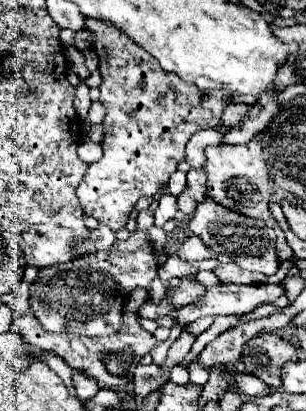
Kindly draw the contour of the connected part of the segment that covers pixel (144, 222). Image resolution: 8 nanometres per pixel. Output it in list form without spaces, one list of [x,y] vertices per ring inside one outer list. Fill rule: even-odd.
[[[144,209],[136,217],[138,227],[126,241],[116,241],[108,251],[96,251],[82,255],[66,265],[44,267],[38,271],[36,281],[30,285],[30,307],[44,331],[66,331],[72,335],[110,337],[122,327],[124,303],[136,287],[150,289],[150,283],[158,277],[158,261],[148,239],[148,229],[154,225],[154,215]]]

